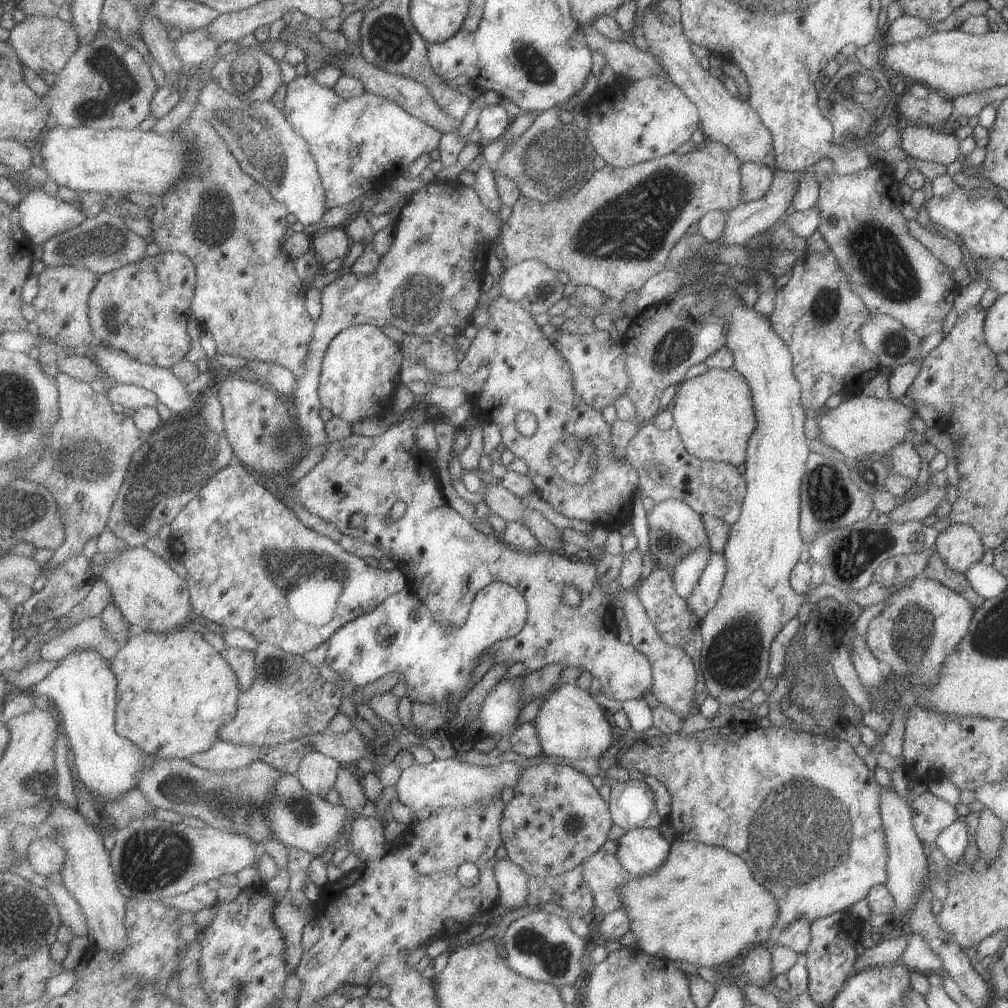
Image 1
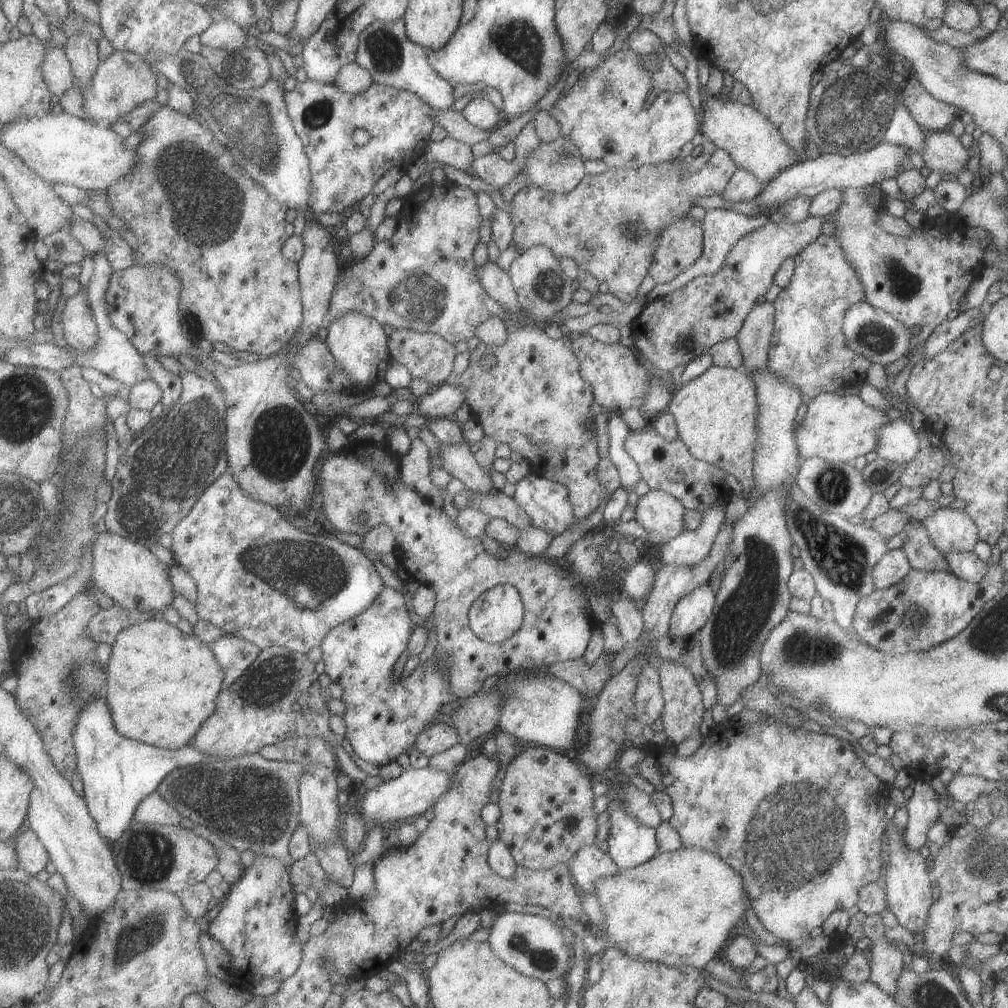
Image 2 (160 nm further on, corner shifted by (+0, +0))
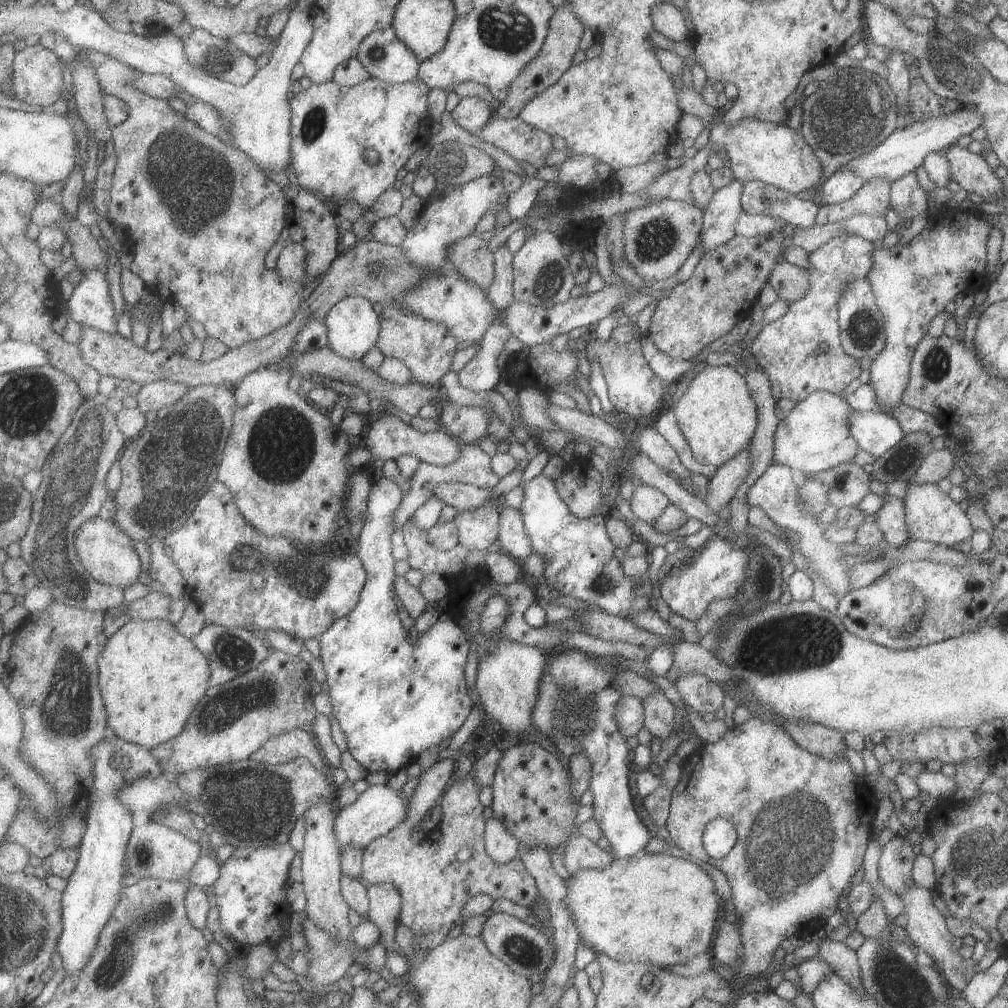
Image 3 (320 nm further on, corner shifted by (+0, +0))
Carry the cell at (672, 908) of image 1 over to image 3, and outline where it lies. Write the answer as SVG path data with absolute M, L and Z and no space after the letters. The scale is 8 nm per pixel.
M668 852L653 854L643 853L638 856L633 855L632 857L615 857L605 868L581 869L570 875L566 882L564 882L566 886L566 898L563 897L561 899L562 906L566 906L566 909L569 911L570 917L579 933L581 942L591 947L596 954L606 954L610 959L616 961L641 961L647 963L649 967L665 967L673 963L680 963L681 960L686 961L696 954L707 951L709 938L713 937L710 934L713 930L713 926L716 924L714 921L717 915L719 895L713 890L713 880L697 865L698 862L695 860L680 859L668 854Z

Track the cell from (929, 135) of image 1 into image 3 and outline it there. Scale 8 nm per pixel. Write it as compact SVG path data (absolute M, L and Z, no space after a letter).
M955 144L942 152L950 166L950 178L969 194L975 192L988 202L990 198L1004 198L1001 179L980 154Z

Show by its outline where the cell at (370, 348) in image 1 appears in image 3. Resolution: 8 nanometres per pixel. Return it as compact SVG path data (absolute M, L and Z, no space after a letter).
M348 296L335 304L326 316L330 347L345 358L361 360L373 346L377 346L382 324L380 315L373 310L373 303L367 297Z

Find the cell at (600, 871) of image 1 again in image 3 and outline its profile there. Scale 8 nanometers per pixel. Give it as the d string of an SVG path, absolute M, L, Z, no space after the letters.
M573 835L568 838L560 850L562 864L569 876L581 869L605 868L614 856L601 849L595 842L583 835Z

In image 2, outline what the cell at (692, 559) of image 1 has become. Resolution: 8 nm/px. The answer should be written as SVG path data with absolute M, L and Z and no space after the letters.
M725 501L707 505L694 531L681 531L659 547L662 564L694 565L707 556L725 518Z

